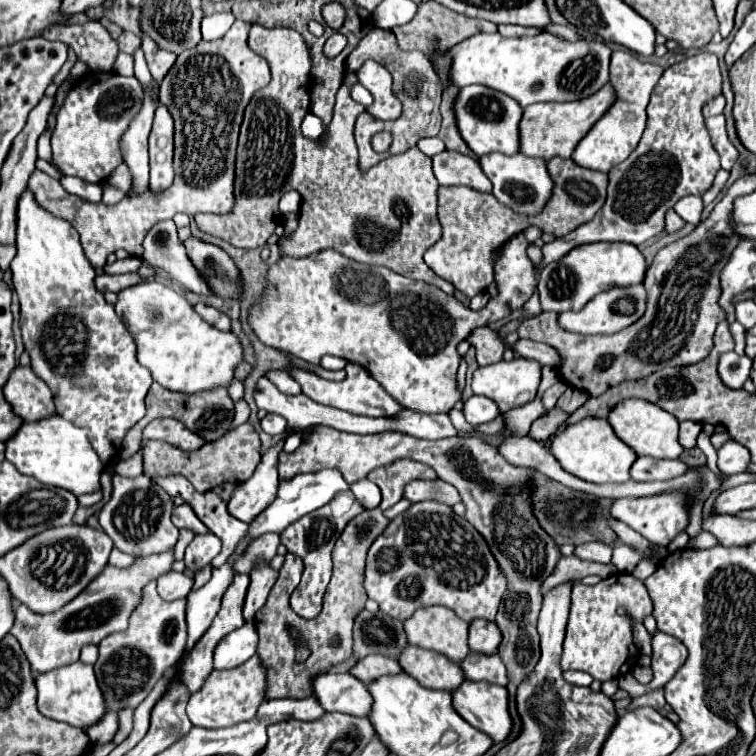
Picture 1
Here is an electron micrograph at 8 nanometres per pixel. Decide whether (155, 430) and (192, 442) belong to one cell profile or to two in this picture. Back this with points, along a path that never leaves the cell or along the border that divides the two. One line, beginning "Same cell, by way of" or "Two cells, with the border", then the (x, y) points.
Same cell, by way of (174, 433)

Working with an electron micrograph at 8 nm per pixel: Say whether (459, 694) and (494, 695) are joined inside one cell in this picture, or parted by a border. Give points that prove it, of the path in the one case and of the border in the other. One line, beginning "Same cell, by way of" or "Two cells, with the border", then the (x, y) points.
Same cell, by way of (467, 702)

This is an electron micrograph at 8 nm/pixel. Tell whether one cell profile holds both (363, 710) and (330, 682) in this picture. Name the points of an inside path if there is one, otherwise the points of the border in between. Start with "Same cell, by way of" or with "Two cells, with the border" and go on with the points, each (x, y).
Same cell, by way of (357, 685)

